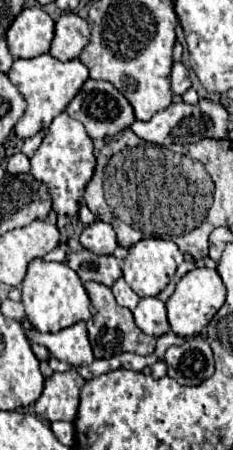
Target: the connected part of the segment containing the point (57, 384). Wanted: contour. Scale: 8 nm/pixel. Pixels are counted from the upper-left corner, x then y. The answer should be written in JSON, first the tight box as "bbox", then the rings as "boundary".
{"bbox":[35,371,85,421],"boundary":[[[77,371],[53,373],[45,379],[35,413],[47,421],[75,421],[79,407],[79,389],[85,379]]]}

